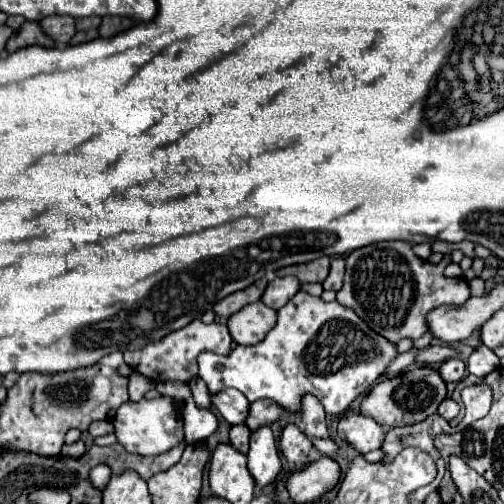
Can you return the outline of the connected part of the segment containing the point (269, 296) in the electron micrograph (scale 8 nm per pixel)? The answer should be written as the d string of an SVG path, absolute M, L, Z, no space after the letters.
M285 276L285 278L275 278L273 282L269 282L265 294L263 294L263 302L269 308L279 310L281 306L285 306L297 292L301 290L299 280L295 280L295 276Z

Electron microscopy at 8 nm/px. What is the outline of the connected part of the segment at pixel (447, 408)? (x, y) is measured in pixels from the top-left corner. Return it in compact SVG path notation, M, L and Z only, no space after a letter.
M445 398L441 404L439 404L439 410L437 410L445 420L453 420L457 414L459 414L459 406L451 400L451 398Z

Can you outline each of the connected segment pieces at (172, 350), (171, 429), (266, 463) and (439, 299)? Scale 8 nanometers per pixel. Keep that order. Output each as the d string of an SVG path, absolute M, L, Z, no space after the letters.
M193 320L187 324L187 328L181 328L179 332L167 334L159 344L147 344L141 350L125 352L125 362L151 382L165 382L165 380L179 380L179 382L189 382L197 378L197 356L201 352L215 352L215 354L227 354L231 352L231 336L225 324L213 322L213 324L203 324L201 320Z
M161 396L153 400L139 400L139 402L123 404L113 418L115 436L119 444L123 444L129 452L135 452L141 456L157 456L157 454L171 450L179 442L183 442L185 436L183 436L181 414L175 410L175 406L171 406L171 402L173 402L171 398Z
M267 424L251 432L247 460L249 460L247 468L259 488L271 484L277 478L281 470L281 460L279 460L279 452L275 446L275 438Z
M409 242L371 244L351 252L345 262L345 284L337 292L337 302L353 308L373 332L381 334L391 344L397 344L403 338L419 338L419 326L423 326L423 316L427 316L429 310L443 304L463 304L471 296L465 278L443 276L449 256L439 264L429 264L413 254Z

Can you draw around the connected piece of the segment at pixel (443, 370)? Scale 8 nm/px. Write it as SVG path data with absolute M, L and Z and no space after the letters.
M449 358L439 366L439 374L445 382L459 382L465 376L465 364L459 358Z

